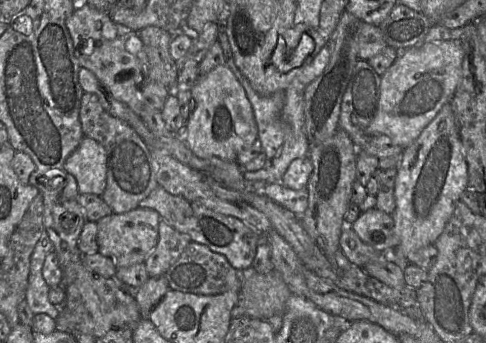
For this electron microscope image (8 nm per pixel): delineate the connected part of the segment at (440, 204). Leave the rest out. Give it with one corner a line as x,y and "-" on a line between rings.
446,103
419,137
403,149
394,188
395,210
391,214
398,244
389,255
404,268
410,253
433,245
451,218
462,193
468,187
468,165
459,128
450,103

